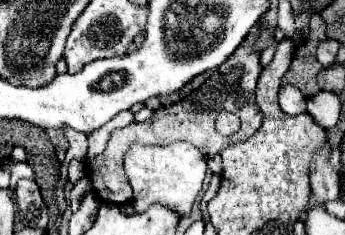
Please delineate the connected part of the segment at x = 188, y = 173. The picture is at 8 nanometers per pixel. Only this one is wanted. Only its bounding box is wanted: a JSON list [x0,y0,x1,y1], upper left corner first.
[124,141,208,217]

